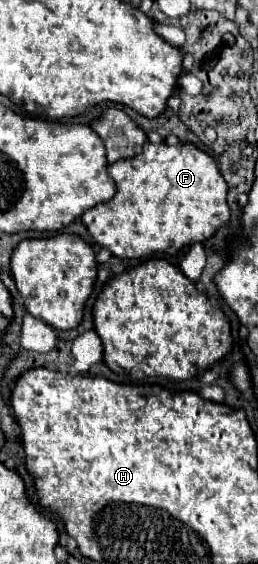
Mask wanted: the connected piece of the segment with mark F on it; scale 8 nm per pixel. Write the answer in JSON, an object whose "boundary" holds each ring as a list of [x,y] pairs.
{"boundary":[[[146,141],[142,153],[124,161],[110,163],[108,173],[116,183],[116,195],[84,211],[82,223],[100,247],[110,249],[110,253],[120,259],[138,259],[154,253],[176,255],[184,245],[212,237],[216,229],[230,219],[230,209],[226,205],[228,185],[220,175],[216,161],[192,143],[156,145]]]}

